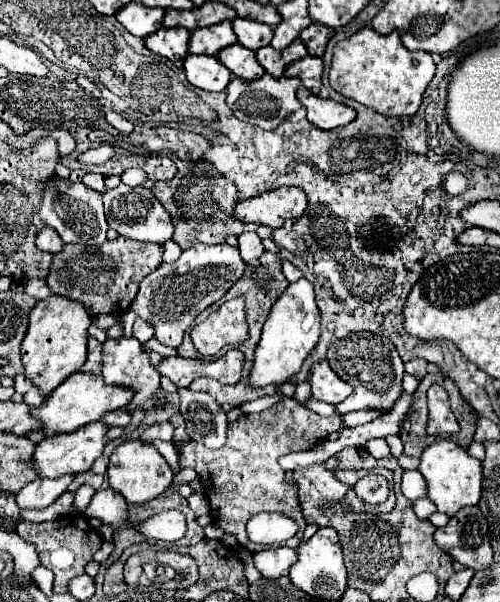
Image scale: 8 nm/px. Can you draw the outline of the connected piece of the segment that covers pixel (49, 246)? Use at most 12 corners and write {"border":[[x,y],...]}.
{"border":[[52,228],[36,234],[36,246],[56,254],[64,242]]}

